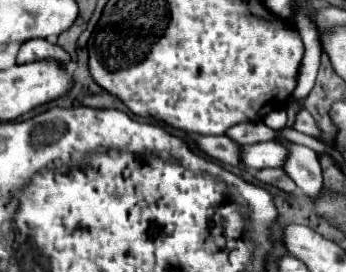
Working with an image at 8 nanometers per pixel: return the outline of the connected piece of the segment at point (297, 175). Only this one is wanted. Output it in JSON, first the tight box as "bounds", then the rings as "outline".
{"bounds":[277,138,323,196],"outline":[[[277,138],[277,142],[281,142],[289,150],[289,156],[287,156],[285,164],[283,164],[285,174],[291,176],[291,180],[307,196],[317,196],[321,192],[321,188],[323,188],[321,164],[319,164],[317,154],[307,146],[287,142],[285,138]]]}

